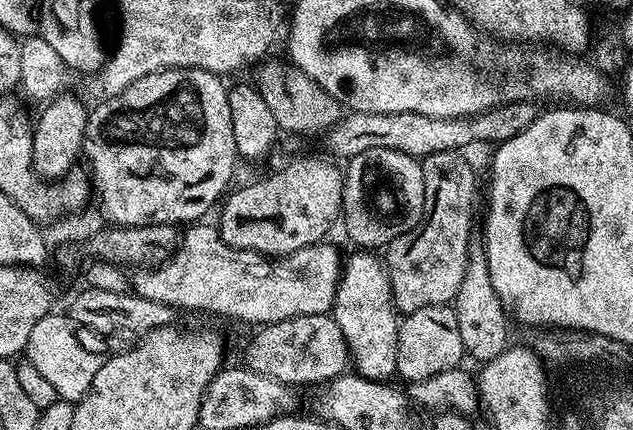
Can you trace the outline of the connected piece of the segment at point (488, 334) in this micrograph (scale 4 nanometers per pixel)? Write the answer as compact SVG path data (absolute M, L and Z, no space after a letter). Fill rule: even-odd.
M479 246L472 247L467 259L465 278L453 301L453 307L457 314L457 326L460 327L461 340L464 351L479 360L487 363L501 354L509 346L507 340L507 320L509 321L503 303L497 298L493 290L492 279L489 278L488 260L486 251Z

